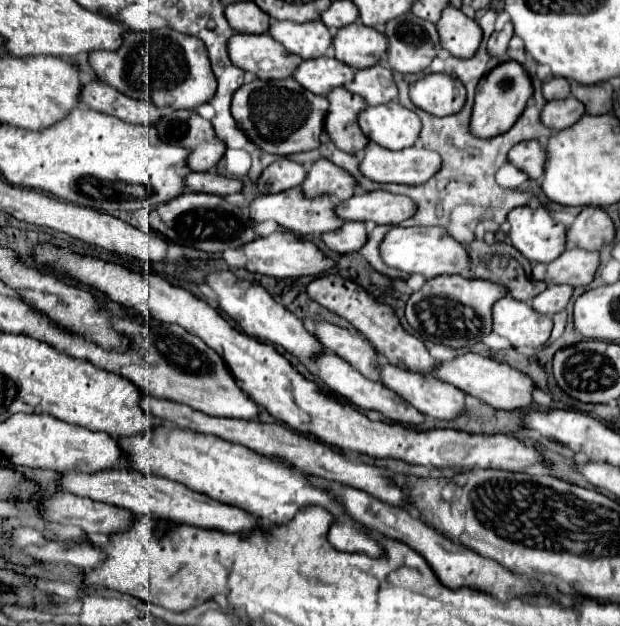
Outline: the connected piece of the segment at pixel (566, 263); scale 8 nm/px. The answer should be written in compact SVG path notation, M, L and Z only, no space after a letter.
M585 249L563 251L551 263L537 263L533 267L533 279L545 281L547 285L571 285L585 287L591 283L593 273L599 267L599 253Z

